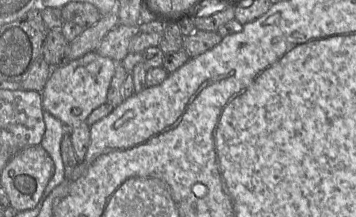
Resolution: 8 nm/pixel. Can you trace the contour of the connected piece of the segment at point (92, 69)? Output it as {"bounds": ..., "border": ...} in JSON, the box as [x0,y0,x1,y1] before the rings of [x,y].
{"bounds":[41,51,116,129],"border":[[[92,51],[78,59],[63,61],[53,67],[41,92],[43,110],[48,111],[70,129],[86,122],[95,108],[107,102],[107,93],[116,65],[114,60]]]}

